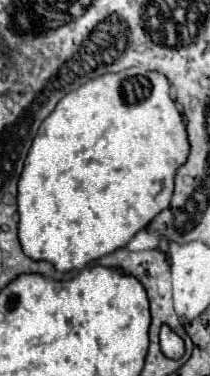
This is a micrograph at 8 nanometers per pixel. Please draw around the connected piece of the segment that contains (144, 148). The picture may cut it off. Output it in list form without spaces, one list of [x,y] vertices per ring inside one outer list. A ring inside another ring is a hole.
[[[139,67],[127,69],[127,71],[119,71],[119,73],[109,73],[109,75],[101,75],[97,79],[91,79],[89,83],[81,85],[79,89],[71,91],[69,95],[65,95],[57,107],[53,109],[53,113],[41,123],[37,137],[31,143],[31,149],[27,153],[25,159],[25,167],[23,173],[19,177],[17,183],[17,213],[19,213],[19,241],[21,241],[21,249],[23,253],[33,259],[33,261],[49,261],[53,263],[53,267],[57,271],[71,271],[71,269],[81,269],[91,261],[97,261],[103,255],[113,253],[115,249],[125,247],[125,243],[129,243],[129,239],[145,229],[151,219],[161,213],[165,207],[169,207],[169,199],[173,195],[173,177],[179,169],[181,163],[185,163],[187,155],[189,155],[189,141],[187,141],[187,129],[185,129],[185,121],[177,109],[177,105],[173,103],[173,99],[169,97],[169,81],[155,71],[145,71]]]

